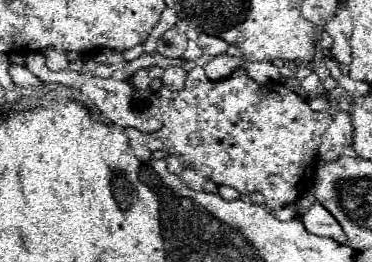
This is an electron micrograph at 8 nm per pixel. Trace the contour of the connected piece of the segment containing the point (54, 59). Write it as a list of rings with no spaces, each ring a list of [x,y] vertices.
[[[52,47],[44,49],[44,57],[46,57],[48,69],[52,69],[52,71],[64,71],[68,67],[66,55],[60,53],[60,51],[56,51],[56,49],[52,49]]]

